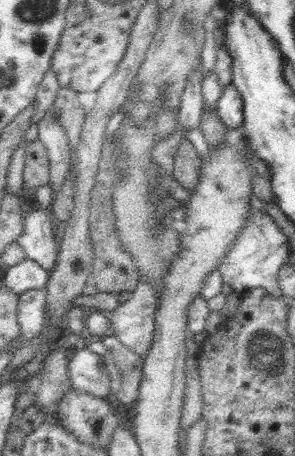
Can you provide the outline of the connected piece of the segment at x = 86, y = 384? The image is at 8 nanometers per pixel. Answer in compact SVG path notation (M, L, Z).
M88 347L74 352L68 362L71 387L90 395L111 397L108 373L103 357Z

